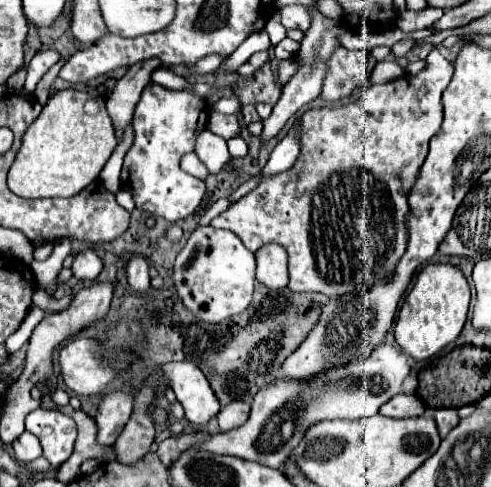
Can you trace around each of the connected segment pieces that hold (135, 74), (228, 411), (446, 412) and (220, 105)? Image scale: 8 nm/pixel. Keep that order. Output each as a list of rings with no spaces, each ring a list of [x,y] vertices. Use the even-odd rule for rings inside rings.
[[[149,58],[149,60],[143,60],[143,62],[133,64],[127,70],[127,74],[121,80],[117,80],[117,84],[113,88],[113,94],[105,100],[107,112],[109,112],[109,116],[115,122],[117,138],[119,140],[123,136],[125,126],[133,118],[133,112],[135,112],[137,100],[141,98],[143,88],[149,84],[149,78],[151,78],[153,70],[159,68],[159,66],[161,66],[161,62],[155,60],[155,58]]]
[[[233,400],[227,406],[223,406],[219,410],[219,414],[217,414],[221,432],[239,428],[241,424],[245,424],[245,420],[249,418],[249,410],[251,410],[251,406],[247,402],[243,402],[243,400]]]
[[[439,408],[439,410],[433,410],[433,418],[437,422],[437,430],[439,430],[439,436],[445,438],[449,434],[451,428],[457,426],[459,422],[459,416],[457,416],[457,410],[455,408]]]
[[[229,96],[229,98],[221,98],[213,108],[221,114],[237,114],[241,110],[241,102],[237,96]]]

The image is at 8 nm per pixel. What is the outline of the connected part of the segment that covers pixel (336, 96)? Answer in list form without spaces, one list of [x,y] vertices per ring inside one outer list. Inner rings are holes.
[[[343,46],[335,48],[331,58],[327,60],[325,80],[319,98],[323,102],[339,102],[355,88],[361,88],[369,80],[369,72],[365,70],[369,50],[345,50]]]

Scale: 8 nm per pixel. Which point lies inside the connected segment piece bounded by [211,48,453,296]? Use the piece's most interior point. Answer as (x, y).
(339, 211)

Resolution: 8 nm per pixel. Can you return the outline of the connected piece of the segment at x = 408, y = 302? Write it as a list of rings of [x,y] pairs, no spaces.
[[[427,264],[419,272],[395,322],[395,340],[401,350],[415,360],[427,360],[443,350],[461,334],[467,320],[469,300],[469,284],[459,268],[449,264]]]

